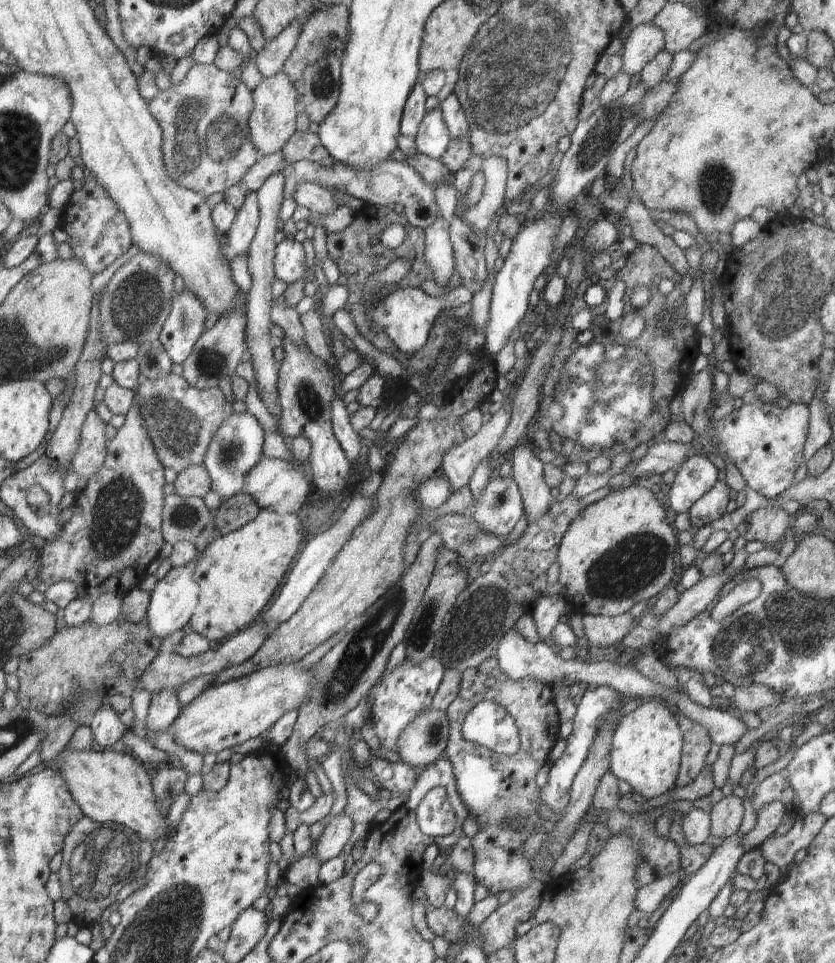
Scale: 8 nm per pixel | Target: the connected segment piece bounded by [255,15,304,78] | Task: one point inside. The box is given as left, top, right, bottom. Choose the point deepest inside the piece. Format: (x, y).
(271, 60)

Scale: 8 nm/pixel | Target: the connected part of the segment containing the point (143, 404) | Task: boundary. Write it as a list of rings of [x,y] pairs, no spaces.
[[[173,373],[157,380],[142,378],[135,389],[135,404],[162,467],[177,474],[190,466],[203,465],[218,428],[234,412],[219,387],[198,389]]]

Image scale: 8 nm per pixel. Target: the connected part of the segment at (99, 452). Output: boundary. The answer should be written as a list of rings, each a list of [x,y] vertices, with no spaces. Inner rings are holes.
[[[94,408],[86,414],[81,429],[80,445],[70,464],[71,472],[76,473],[76,476],[81,481],[90,479],[104,465],[108,444],[105,437],[105,426]]]

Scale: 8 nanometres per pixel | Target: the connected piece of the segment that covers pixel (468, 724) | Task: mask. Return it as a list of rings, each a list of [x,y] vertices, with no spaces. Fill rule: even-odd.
[[[484,701],[475,705],[474,709],[466,714],[461,730],[465,740],[488,748],[492,754],[515,756],[521,746],[519,731],[514,718],[504,707],[491,701]]]

